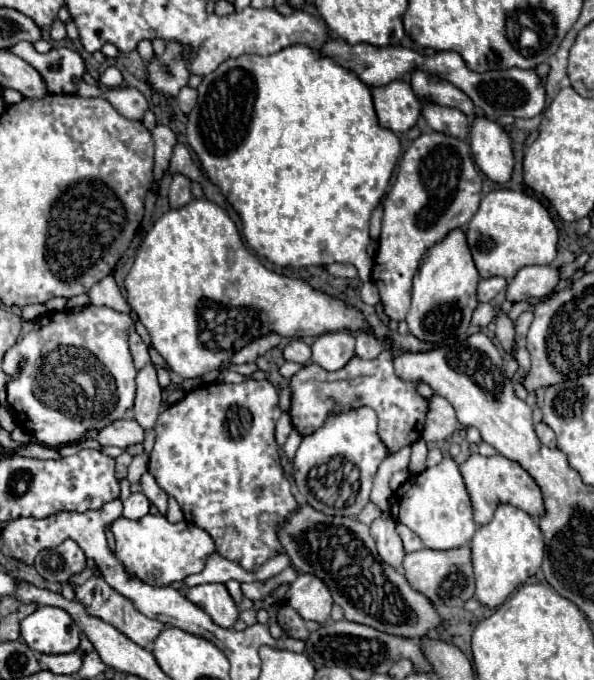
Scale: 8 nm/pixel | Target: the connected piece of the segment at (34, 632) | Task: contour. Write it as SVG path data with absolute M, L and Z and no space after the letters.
M39 606L23 620L21 636L27 646L41 654L67 654L79 648L79 626L73 618L53 606Z

